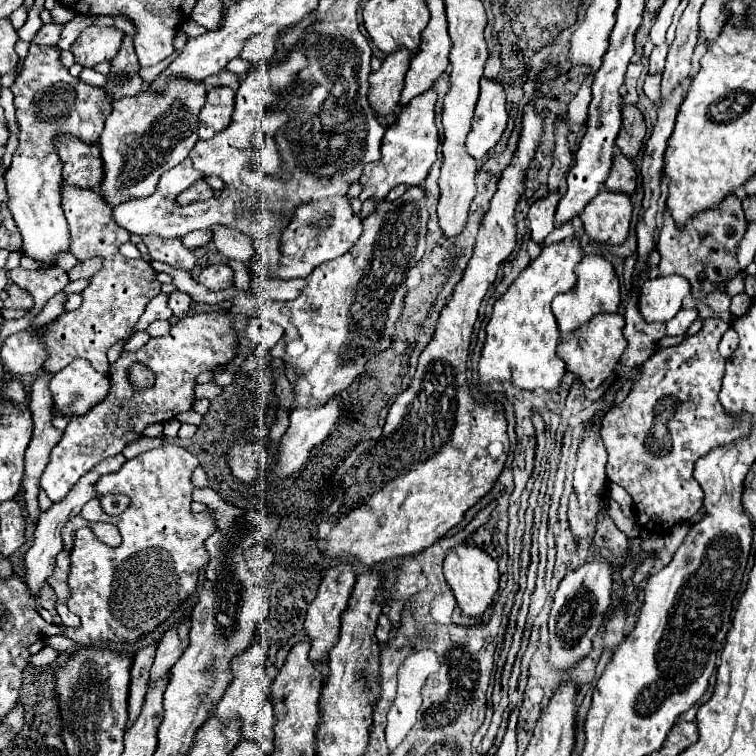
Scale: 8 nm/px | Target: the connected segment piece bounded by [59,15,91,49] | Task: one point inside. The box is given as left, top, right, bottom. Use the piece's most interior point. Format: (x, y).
(72, 29)

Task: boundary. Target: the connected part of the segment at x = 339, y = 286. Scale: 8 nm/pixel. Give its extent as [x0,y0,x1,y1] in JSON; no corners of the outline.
[217,187,429,409]

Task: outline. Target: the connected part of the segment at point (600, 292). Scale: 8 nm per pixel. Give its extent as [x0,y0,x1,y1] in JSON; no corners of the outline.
[553,255,621,335]

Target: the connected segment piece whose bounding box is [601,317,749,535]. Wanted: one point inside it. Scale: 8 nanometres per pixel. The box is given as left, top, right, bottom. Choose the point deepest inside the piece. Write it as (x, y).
(672, 416)

